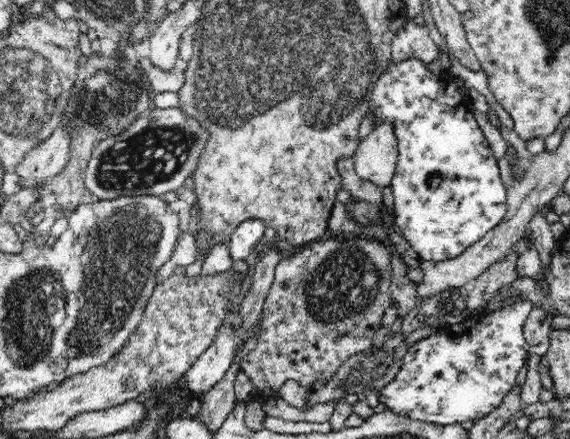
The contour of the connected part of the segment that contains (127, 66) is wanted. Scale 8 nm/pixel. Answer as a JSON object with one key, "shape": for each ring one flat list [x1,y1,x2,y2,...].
{"shape":[[115,49,114,53,103,54,102,52,94,52,90,56,81,55,77,59,77,71,74,74,73,87,69,89,69,95,66,96,65,107,59,119,59,128,65,130,69,134,69,159,63,168,63,171,49,180,44,187,41,187,39,199,29,207,25,213,25,222,34,222,38,216,51,212,53,209,57,215,63,215,65,219,69,219,72,211,82,203,89,200,89,194,84,184,84,171,88,166,93,146,104,139,123,133,130,125,135,123,138,117,143,115,143,111,147,111,149,107,153,107,153,89,149,85,149,81,145,79,143,70,137,64,124,54,120,49]]}

